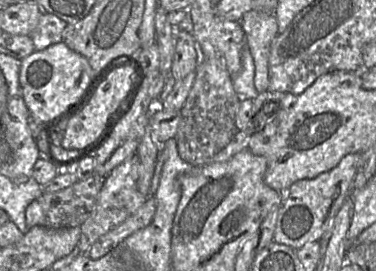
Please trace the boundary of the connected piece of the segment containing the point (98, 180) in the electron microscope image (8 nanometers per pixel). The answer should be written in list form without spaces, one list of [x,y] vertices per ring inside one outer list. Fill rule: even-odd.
[[[93,173],[87,179],[77,180],[62,190],[44,192],[27,206],[25,210],[26,225],[28,228],[42,226],[55,229],[81,226],[96,204],[104,179],[97,173]]]

